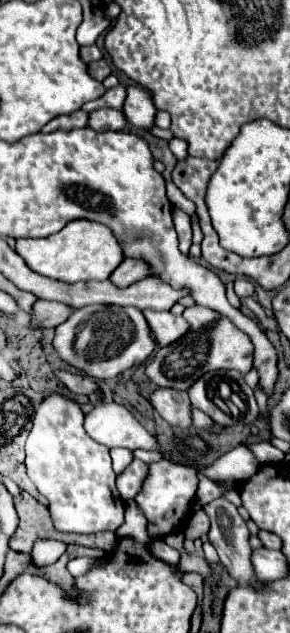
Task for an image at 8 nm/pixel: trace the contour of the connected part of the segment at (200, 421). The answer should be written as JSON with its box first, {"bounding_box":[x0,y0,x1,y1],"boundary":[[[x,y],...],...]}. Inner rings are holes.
{"bounding_box":[191,407,213,429],"boundary":[[[191,407],[191,419],[193,419],[193,427],[197,429],[203,429],[203,427],[209,427],[213,423],[213,419],[209,419],[203,411],[199,411],[197,407]]]}

